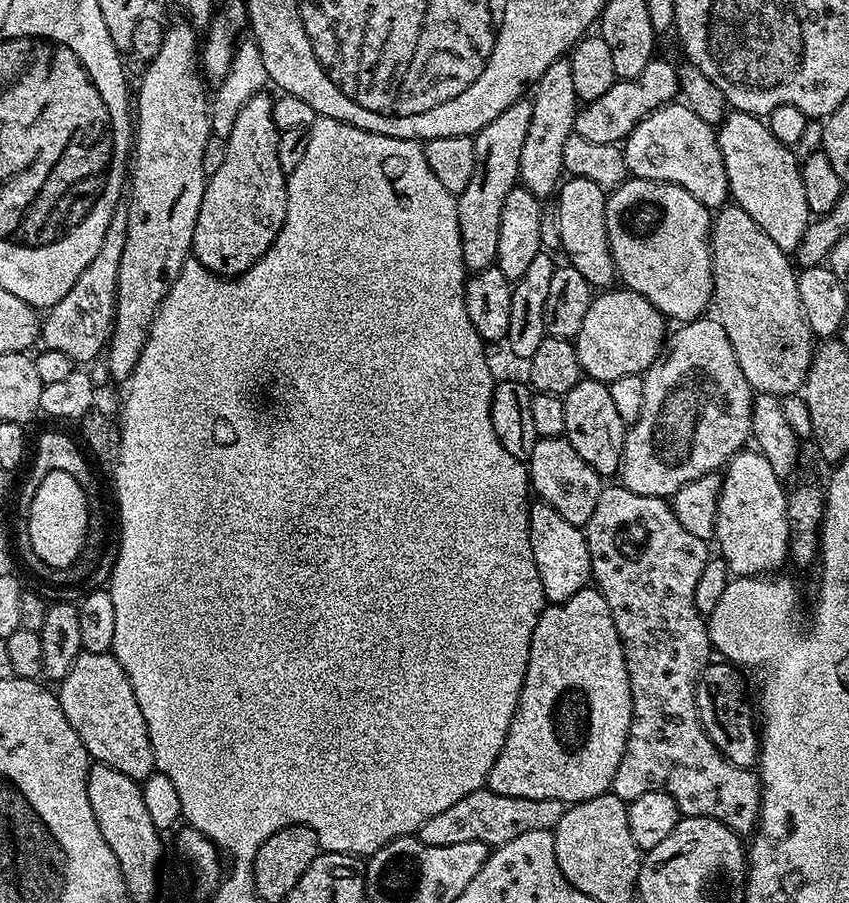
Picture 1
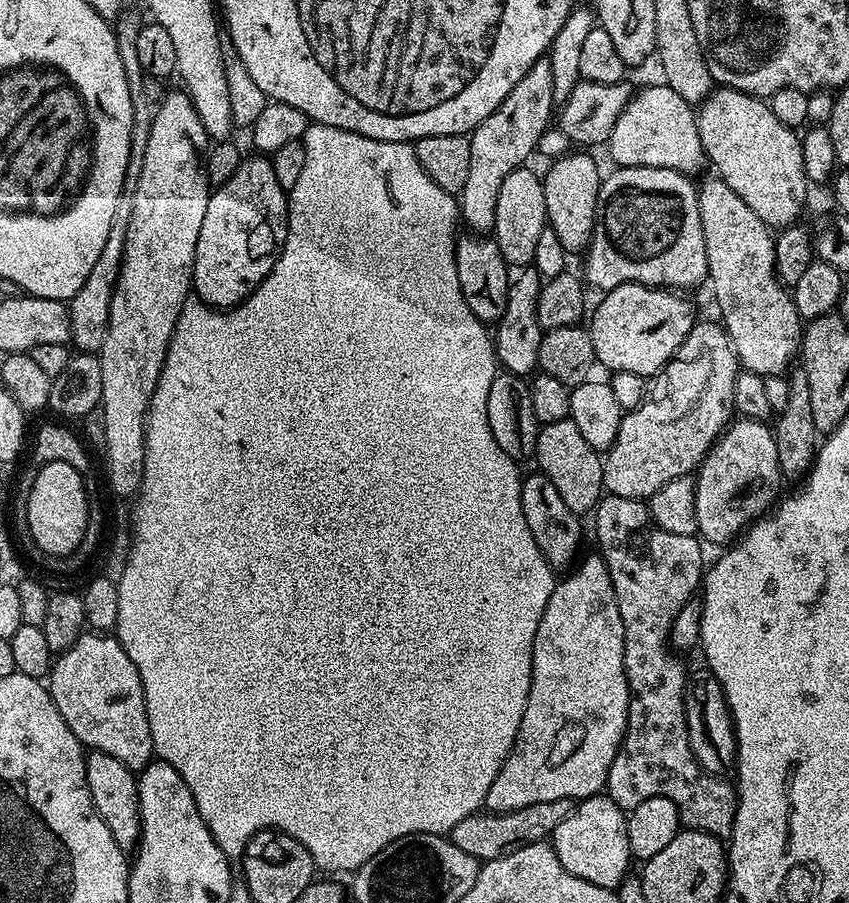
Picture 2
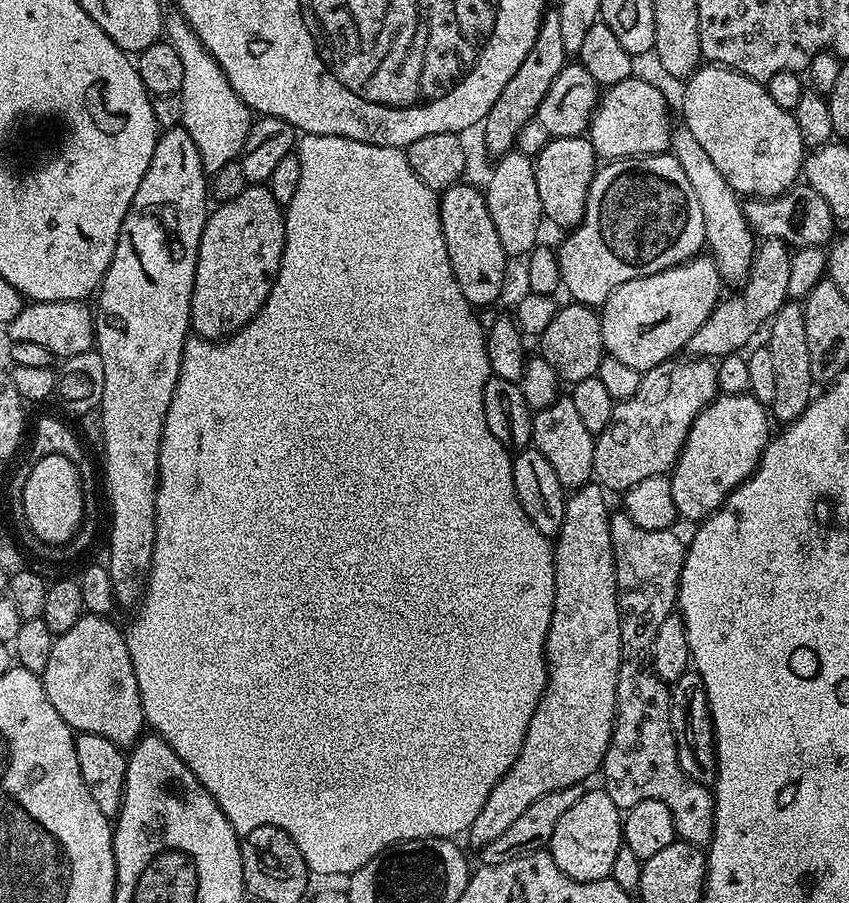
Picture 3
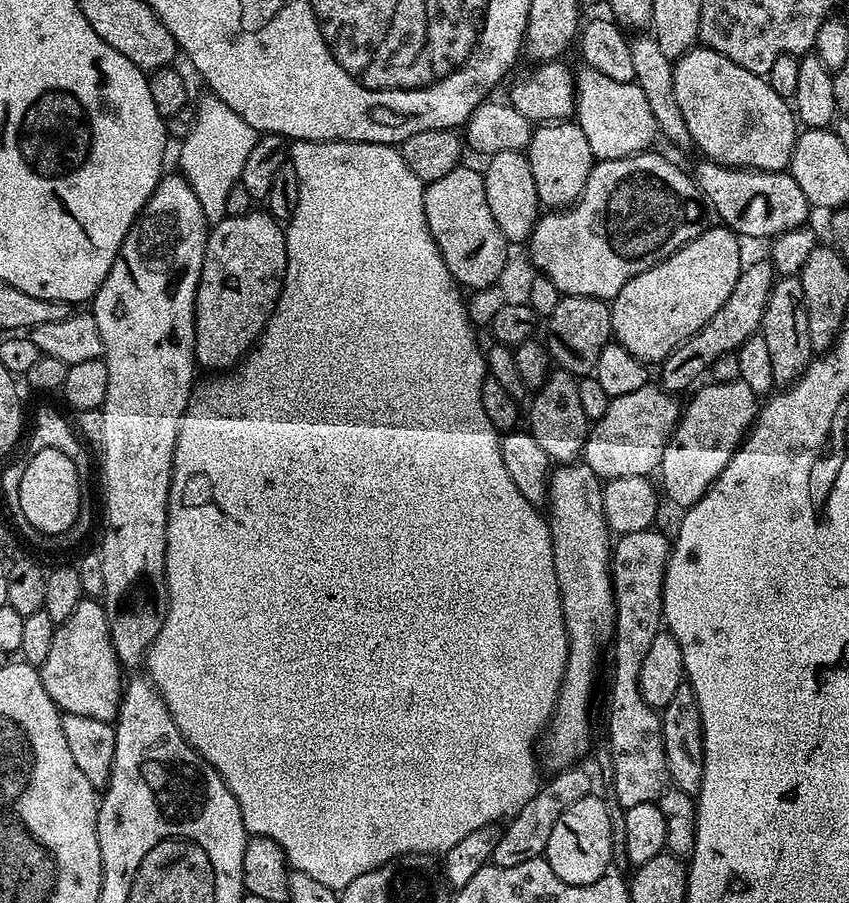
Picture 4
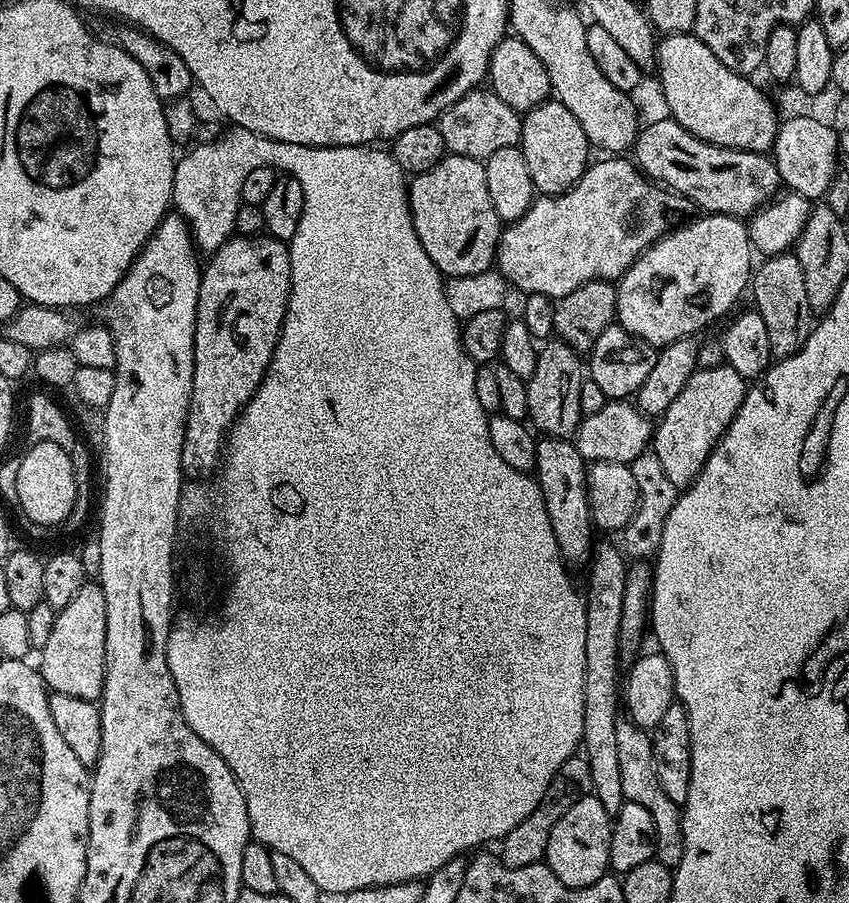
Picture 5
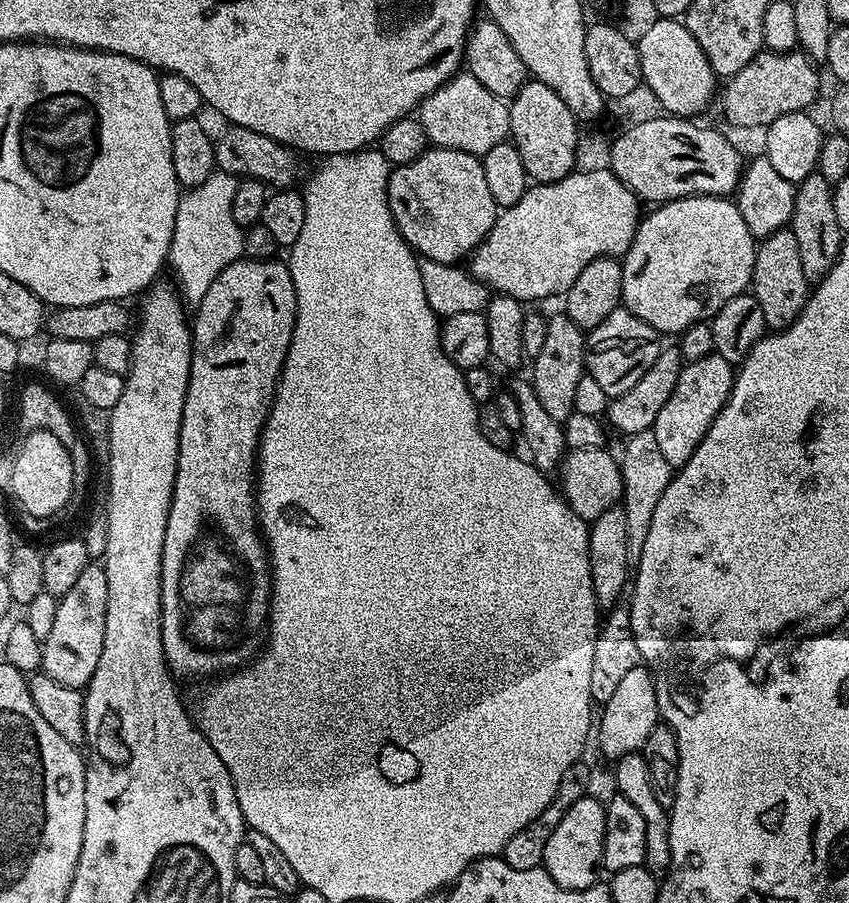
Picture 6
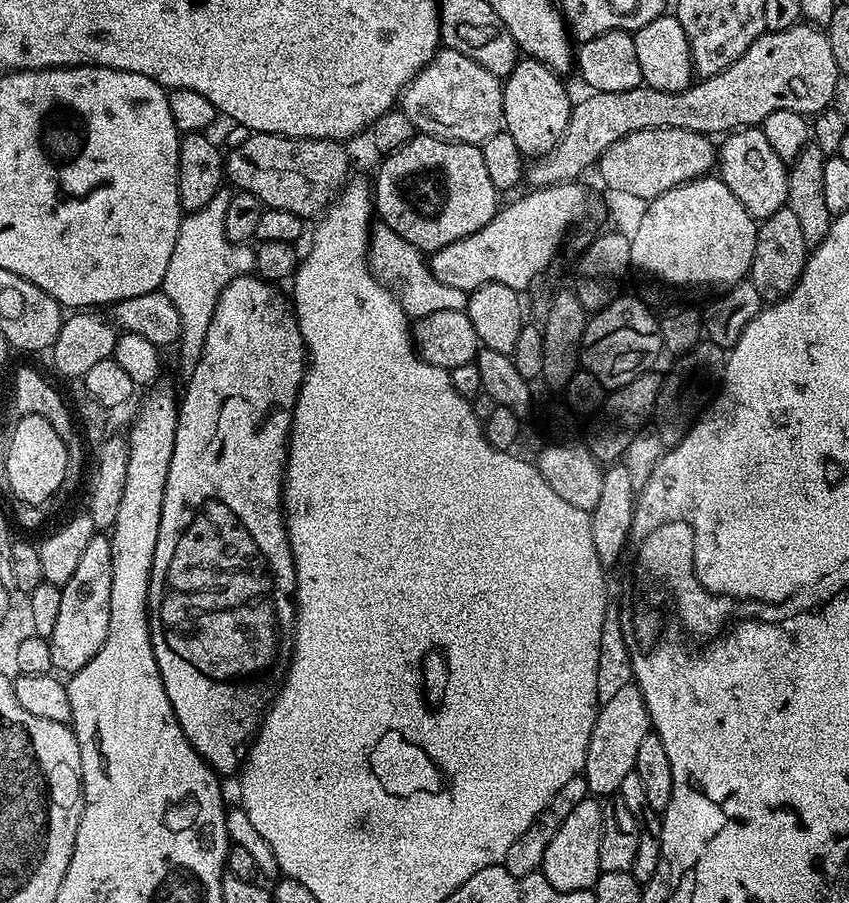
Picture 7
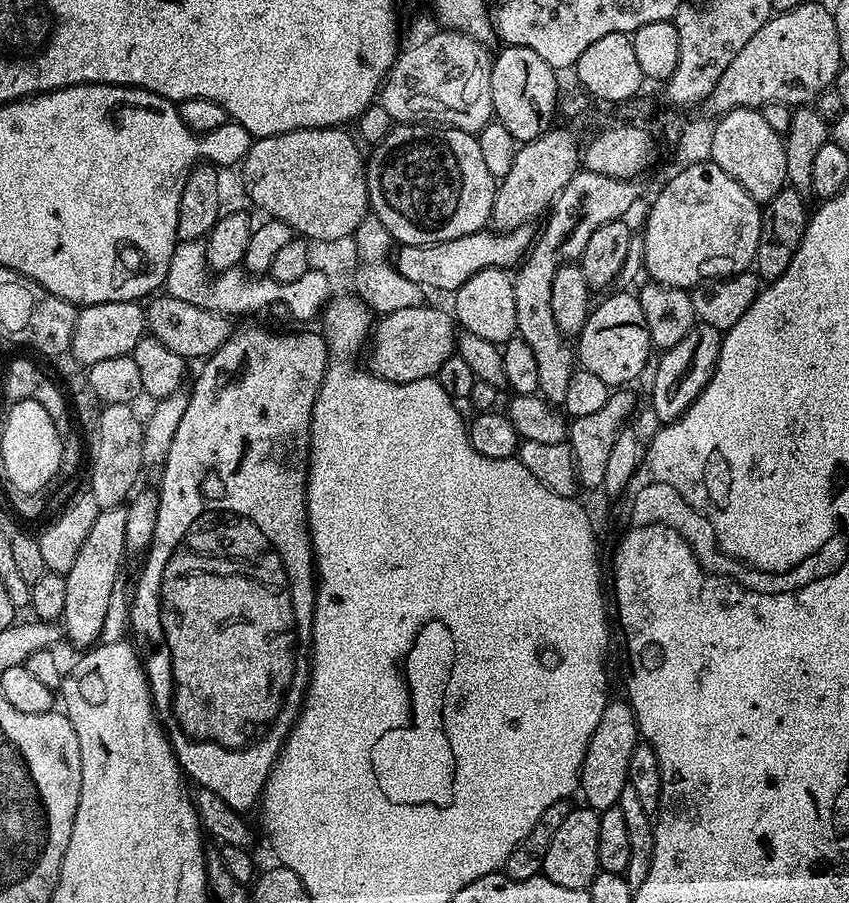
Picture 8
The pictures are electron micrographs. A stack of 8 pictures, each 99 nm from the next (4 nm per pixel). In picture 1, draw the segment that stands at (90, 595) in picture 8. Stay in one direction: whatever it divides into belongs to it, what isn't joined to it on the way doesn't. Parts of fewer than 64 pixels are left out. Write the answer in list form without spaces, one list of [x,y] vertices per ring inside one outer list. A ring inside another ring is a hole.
[[[81,651],[70,674],[66,674],[66,678],[59,681],[58,695],[62,714],[66,714],[66,722],[74,726],[78,738],[82,738],[82,746],[86,746],[89,757],[95,763],[114,766],[114,770],[122,770],[126,778],[141,782],[153,775],[156,763],[154,750],[150,746],[150,734],[146,730],[146,718],[142,718],[142,710],[138,710],[138,698],[134,698],[134,690],[130,686],[130,678],[126,678],[126,670],[122,670],[122,666],[111,652],[94,654]]]

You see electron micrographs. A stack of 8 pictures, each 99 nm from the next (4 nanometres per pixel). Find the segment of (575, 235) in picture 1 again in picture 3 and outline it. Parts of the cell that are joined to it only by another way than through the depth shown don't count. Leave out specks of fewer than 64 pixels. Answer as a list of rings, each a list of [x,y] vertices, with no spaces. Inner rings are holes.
[[[584,136],[549,139],[545,148],[534,157],[534,163],[538,198],[542,198],[543,219],[564,230],[575,228],[584,217],[590,182],[595,178],[598,167],[598,153],[591,139]]]

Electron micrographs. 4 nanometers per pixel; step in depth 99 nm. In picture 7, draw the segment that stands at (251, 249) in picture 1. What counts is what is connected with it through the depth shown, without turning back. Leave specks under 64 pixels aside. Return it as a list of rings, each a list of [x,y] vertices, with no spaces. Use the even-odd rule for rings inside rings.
[[[256,274],[236,277],[221,291],[221,296],[214,306],[213,317],[210,326],[204,329],[204,345],[202,356],[198,359],[197,369],[183,385],[184,396],[179,397],[178,411],[176,413],[176,437],[174,438],[174,454],[170,454],[170,474],[166,474],[166,494],[162,498],[162,522],[158,526],[158,546],[154,546],[154,566],[150,574],[150,590],[148,591],[148,625],[152,631],[152,649],[154,658],[158,662],[158,670],[162,678],[162,686],[166,686],[166,698],[170,698],[170,706],[178,718],[178,726],[182,726],[182,734],[194,746],[194,750],[204,759],[211,768],[221,777],[235,773],[241,767],[242,761],[256,735],[260,730],[260,721],[264,719],[265,711],[272,703],[279,687],[284,682],[284,676],[288,672],[288,663],[292,661],[292,634],[296,626],[296,575],[294,574],[294,558],[288,541],[288,531],[284,525],[284,510],[282,497],[284,494],[284,467],[288,464],[288,435],[292,433],[292,415],[296,399],[300,393],[300,387],[304,381],[304,369],[306,367],[306,353],[304,351],[304,339],[300,333],[300,327],[296,321],[296,313],[289,297],[279,292],[275,283],[269,283]]]

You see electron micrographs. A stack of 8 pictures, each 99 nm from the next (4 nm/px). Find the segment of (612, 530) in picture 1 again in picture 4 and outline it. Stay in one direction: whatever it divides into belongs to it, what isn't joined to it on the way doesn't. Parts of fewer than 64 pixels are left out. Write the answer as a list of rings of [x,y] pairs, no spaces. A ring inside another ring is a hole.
[[[647,528],[634,534],[620,536],[612,549],[612,593],[616,599],[616,626],[610,641],[612,648],[612,693],[608,696],[608,745],[612,768],[612,788],[614,799],[621,807],[629,808],[639,804],[656,804],[662,810],[662,818],[666,818],[666,848],[673,856],[690,858],[694,854],[696,841],[696,802],[687,796],[670,778],[670,770],[666,762],[666,750],[660,725],[661,713],[650,707],[640,693],[639,675],[642,662],[649,653],[654,636],[662,631],[664,618],[664,575],[668,565],[670,551],[669,537],[659,530]]]

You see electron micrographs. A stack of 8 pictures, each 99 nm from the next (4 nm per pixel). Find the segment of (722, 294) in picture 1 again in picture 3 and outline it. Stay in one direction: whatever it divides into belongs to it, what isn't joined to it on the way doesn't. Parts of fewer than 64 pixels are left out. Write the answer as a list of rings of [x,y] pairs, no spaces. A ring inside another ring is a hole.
[[[683,126],[673,127],[671,155],[676,157],[678,166],[686,173],[690,186],[698,197],[698,206],[702,206],[704,219],[704,243],[707,251],[714,257],[721,281],[728,280],[735,286],[743,285],[748,279],[748,272],[752,269],[753,257],[758,247],[757,237],[748,227],[744,217],[744,204],[741,197],[732,191],[730,182],[722,178],[718,166],[706,155],[706,149],[690,134],[690,130]]]

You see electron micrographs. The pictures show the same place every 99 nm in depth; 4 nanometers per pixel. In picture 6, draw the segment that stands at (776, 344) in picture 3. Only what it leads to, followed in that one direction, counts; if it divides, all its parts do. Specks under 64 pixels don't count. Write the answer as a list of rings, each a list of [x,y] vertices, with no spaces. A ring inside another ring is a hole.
[[[791,227],[779,228],[757,243],[750,292],[756,297],[758,306],[762,306],[764,323],[769,329],[788,328],[796,321],[798,314],[802,314],[810,295],[810,281],[802,270],[798,238],[794,238]]]

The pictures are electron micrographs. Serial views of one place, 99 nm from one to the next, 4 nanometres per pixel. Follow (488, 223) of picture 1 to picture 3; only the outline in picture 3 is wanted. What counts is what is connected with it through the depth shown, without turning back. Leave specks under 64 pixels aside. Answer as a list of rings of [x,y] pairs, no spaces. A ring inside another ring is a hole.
[[[559,11],[545,12],[544,20],[540,23],[538,30],[538,38],[534,38],[534,46],[530,46],[530,54],[526,54],[522,66],[518,66],[514,78],[506,82],[506,90],[498,94],[498,102],[490,106],[488,117],[482,121],[484,144],[493,152],[493,157],[499,158],[517,147],[519,132],[527,123],[536,119],[536,111],[542,106],[542,100],[546,98],[546,90],[554,86],[554,78],[558,78],[558,74],[569,59],[570,53],[566,50],[566,45],[562,43],[559,18]]]

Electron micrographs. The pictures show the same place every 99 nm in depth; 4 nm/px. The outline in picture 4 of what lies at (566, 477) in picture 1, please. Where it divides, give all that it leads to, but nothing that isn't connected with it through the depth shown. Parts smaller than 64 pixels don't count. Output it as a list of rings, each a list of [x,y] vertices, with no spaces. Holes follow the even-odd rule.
[[[567,370],[549,371],[546,382],[542,387],[535,389],[531,400],[532,405],[526,408],[526,428],[538,441],[538,446],[546,450],[549,460],[556,464],[579,461],[584,455],[584,443],[588,437],[590,422],[586,414],[582,414],[577,377]]]

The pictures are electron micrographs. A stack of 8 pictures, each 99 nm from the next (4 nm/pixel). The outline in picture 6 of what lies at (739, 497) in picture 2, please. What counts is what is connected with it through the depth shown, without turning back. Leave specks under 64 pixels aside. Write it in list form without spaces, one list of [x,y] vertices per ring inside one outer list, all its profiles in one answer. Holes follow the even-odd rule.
[[[715,354],[687,361],[681,367],[674,394],[670,394],[666,406],[662,406],[651,427],[663,457],[673,469],[683,468],[684,463],[694,454],[698,442],[702,442],[702,438],[710,430],[714,418],[724,409],[724,403],[732,392],[733,379],[734,366],[726,362],[726,358]]]

